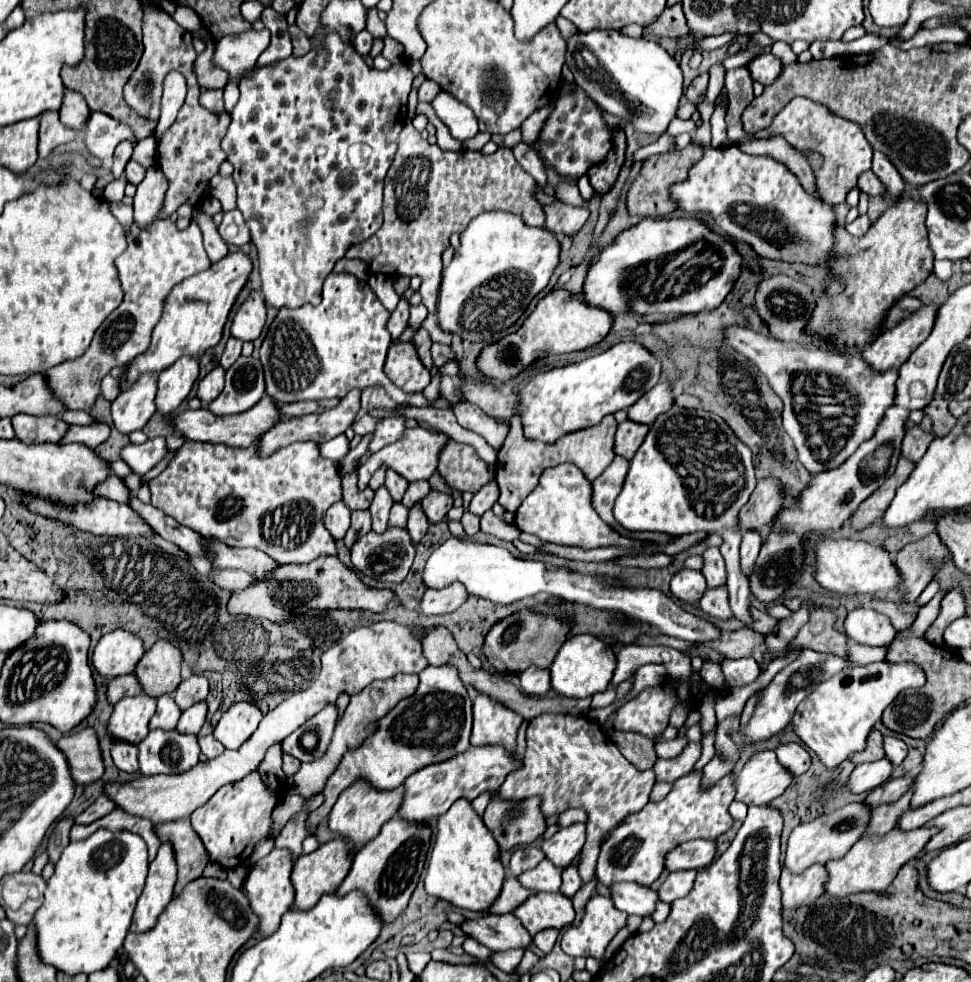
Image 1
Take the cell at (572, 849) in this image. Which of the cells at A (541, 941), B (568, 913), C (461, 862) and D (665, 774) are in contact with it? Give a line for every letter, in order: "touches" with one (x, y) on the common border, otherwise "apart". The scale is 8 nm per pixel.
A: apart
B: apart
C: apart
D: apart

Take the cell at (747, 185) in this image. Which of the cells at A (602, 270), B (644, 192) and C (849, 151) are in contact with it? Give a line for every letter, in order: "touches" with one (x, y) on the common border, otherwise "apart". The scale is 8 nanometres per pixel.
A: touches (728, 238)
B: touches (683, 180)
C: touches (823, 201)

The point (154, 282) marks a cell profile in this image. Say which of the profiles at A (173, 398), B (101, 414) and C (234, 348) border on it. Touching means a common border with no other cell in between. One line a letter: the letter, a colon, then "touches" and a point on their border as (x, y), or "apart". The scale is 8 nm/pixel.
A: apart
B: touches (94, 402)
C: apart

